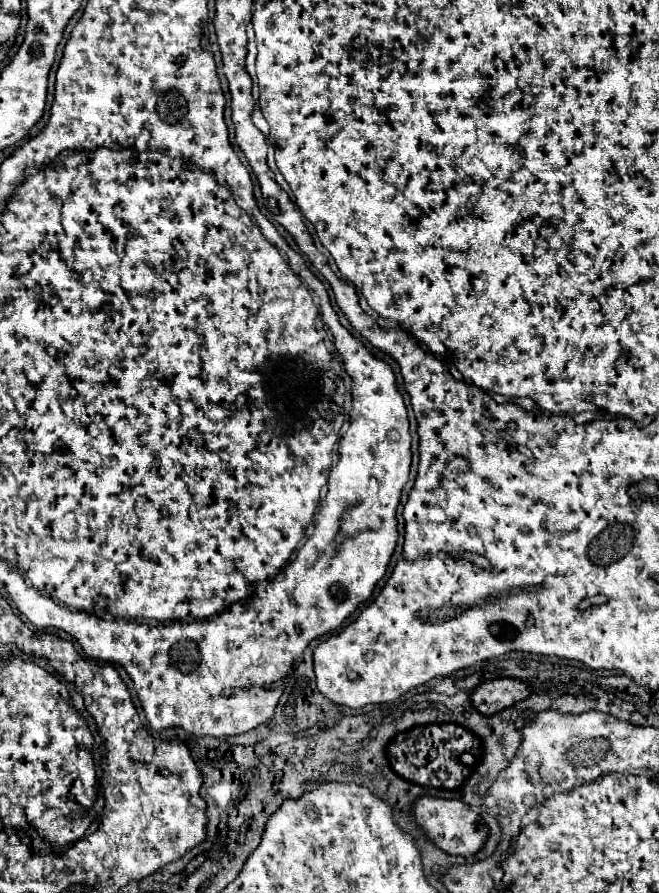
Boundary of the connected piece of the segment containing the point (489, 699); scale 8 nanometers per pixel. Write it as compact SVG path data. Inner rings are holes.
M500 677L476 687L474 693L470 695L470 701L482 715L496 715L512 707L514 703L528 699L530 693L532 689L524 681Z

